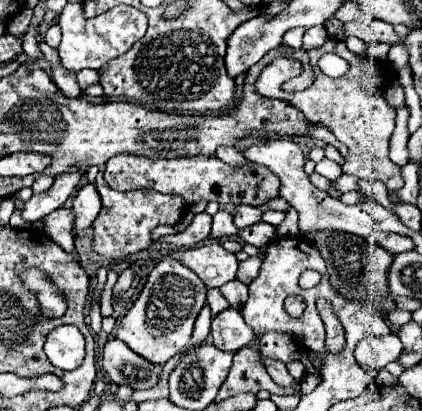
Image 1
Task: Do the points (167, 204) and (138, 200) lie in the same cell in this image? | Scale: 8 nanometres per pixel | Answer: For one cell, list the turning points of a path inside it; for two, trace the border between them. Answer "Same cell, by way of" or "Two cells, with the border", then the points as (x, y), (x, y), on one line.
Same cell, by way of (167, 201)

